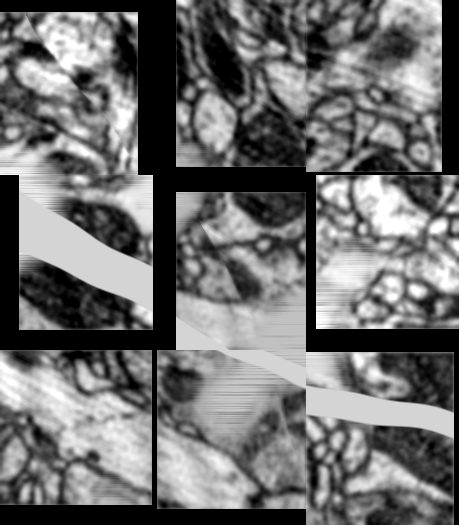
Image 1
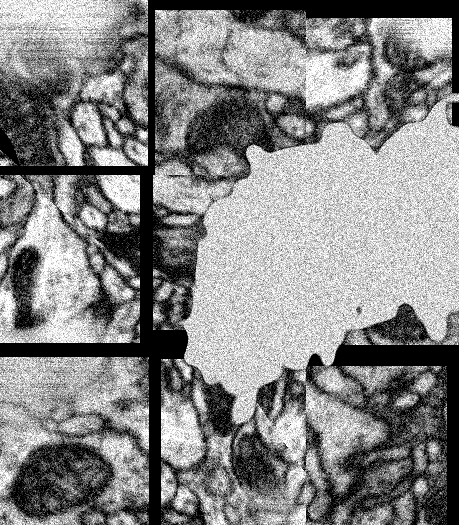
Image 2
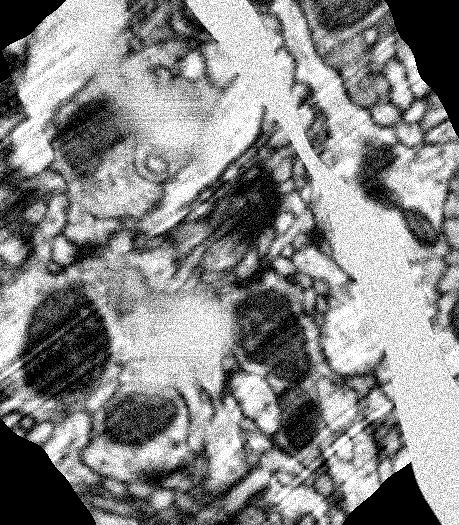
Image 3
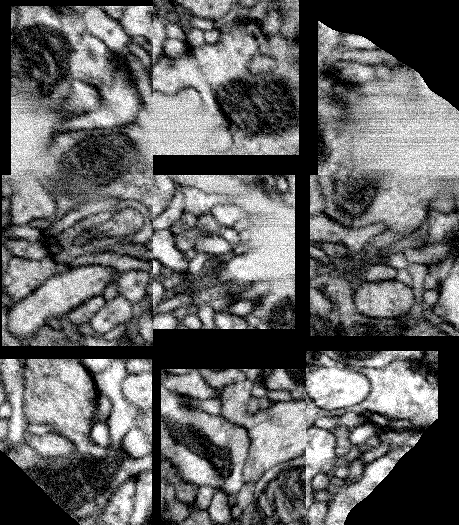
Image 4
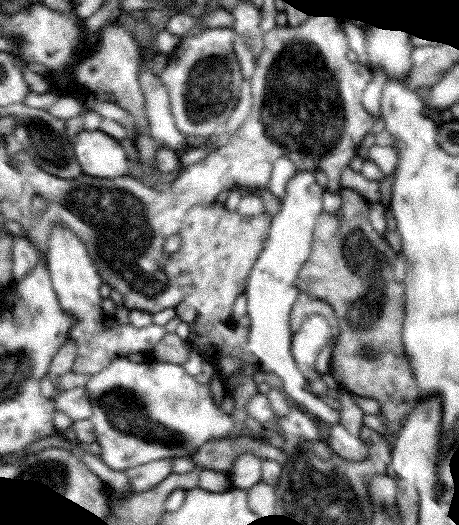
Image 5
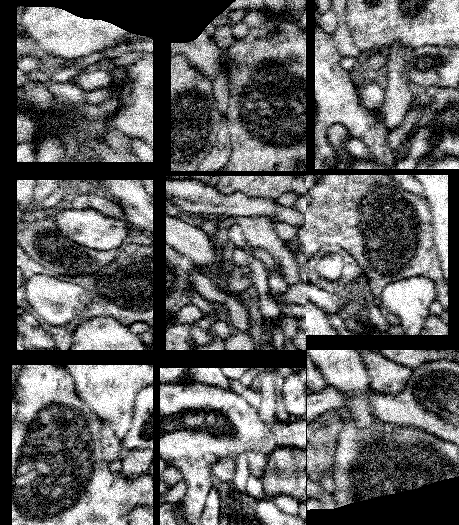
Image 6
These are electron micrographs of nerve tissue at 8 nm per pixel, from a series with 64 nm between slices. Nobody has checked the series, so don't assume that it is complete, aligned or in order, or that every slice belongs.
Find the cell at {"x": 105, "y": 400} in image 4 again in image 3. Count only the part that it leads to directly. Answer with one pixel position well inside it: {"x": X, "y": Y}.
{"x": 388, "y": 114}

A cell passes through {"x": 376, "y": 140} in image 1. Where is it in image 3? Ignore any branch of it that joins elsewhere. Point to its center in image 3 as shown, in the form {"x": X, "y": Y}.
{"x": 456, "y": 230}

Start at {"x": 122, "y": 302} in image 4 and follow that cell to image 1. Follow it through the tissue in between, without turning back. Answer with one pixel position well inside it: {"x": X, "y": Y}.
{"x": 391, "y": 288}

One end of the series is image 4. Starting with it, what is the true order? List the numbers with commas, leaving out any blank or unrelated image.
4, 6, 3, 2, 5, 1

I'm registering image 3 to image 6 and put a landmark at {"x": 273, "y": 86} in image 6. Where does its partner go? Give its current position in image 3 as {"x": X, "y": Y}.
{"x": 53, "y": 359}

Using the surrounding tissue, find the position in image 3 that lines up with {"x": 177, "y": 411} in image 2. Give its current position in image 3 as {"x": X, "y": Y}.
{"x": 336, "y": 335}

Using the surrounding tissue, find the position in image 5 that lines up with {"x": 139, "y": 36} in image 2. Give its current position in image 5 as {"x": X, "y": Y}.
{"x": 405, "y": 406}

